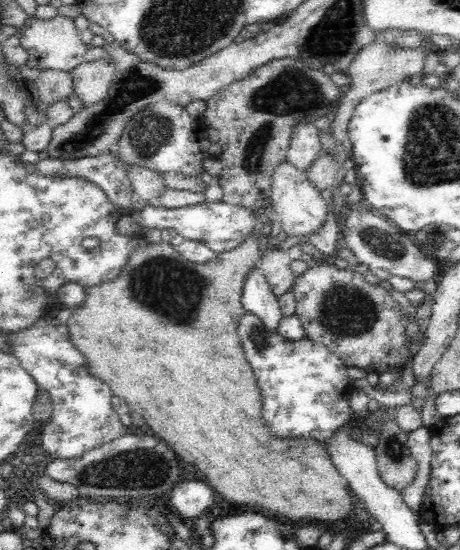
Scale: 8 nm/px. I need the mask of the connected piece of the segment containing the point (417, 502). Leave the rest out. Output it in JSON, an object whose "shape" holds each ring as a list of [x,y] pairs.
{"shape":[[[417,430],[417,432],[411,432],[409,434],[409,444],[413,446],[413,458],[421,464],[421,468],[425,470],[419,478],[417,478],[417,482],[409,488],[409,490],[405,490],[403,492],[403,496],[405,496],[405,502],[407,502],[407,506],[411,508],[411,510],[415,510],[415,512],[421,512],[421,508],[423,508],[423,502],[425,502],[425,492],[427,492],[427,480],[431,478],[429,476],[429,464],[431,464],[431,460],[433,460],[433,448],[431,448],[431,432],[429,430]]]}

